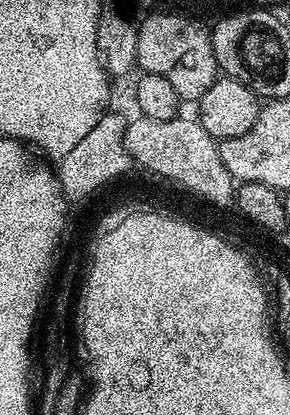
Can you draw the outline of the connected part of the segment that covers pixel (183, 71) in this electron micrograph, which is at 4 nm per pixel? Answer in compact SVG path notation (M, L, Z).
M156 17L138 26L137 36L140 40L140 59L138 66L141 73L158 74L158 78L166 78L174 90L178 90L181 101L198 102L206 90L218 79L218 69L212 37L207 27L203 28L199 19L191 23L168 17Z

